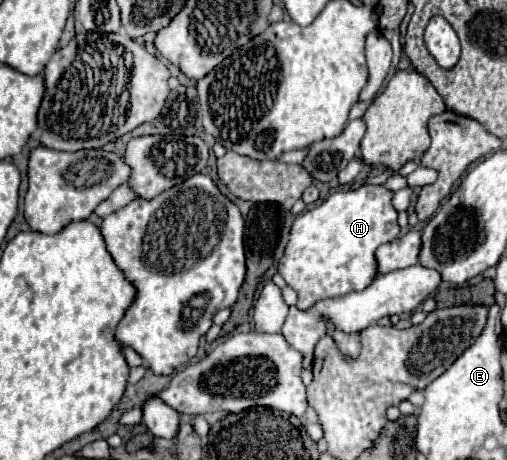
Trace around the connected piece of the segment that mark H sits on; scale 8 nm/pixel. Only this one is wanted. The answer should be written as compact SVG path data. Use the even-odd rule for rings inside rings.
M363 184L357 190L339 190L333 192L323 204L299 214L295 218L295 224L291 228L291 238L285 248L285 256L279 260L279 274L285 278L285 282L297 292L297 308L305 310L313 306L313 302L321 298L333 298L343 296L353 290L363 290L369 286L377 272L375 262L375 250L391 242L399 236L399 224L397 224L397 210L391 204L393 192L385 186L375 184Z

